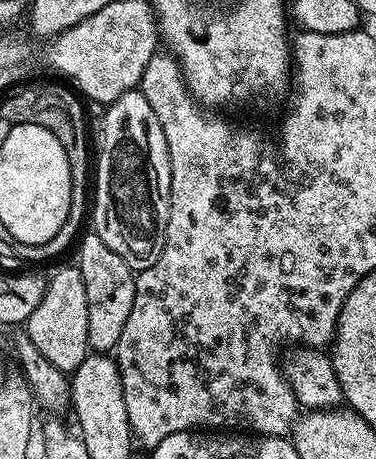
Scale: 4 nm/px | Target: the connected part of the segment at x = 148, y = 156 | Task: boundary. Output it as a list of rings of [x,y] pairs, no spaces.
[[[140,89],[123,93],[115,102],[104,108],[105,120],[101,123],[101,148],[95,151],[95,191],[97,196],[91,199],[92,230],[127,265],[134,273],[143,269],[151,269],[155,261],[159,261],[159,253],[163,253],[165,230],[169,216],[169,194],[171,193],[171,165],[167,153],[167,137],[163,137],[163,125],[159,125],[159,117],[155,117],[155,109],[143,97]]]

